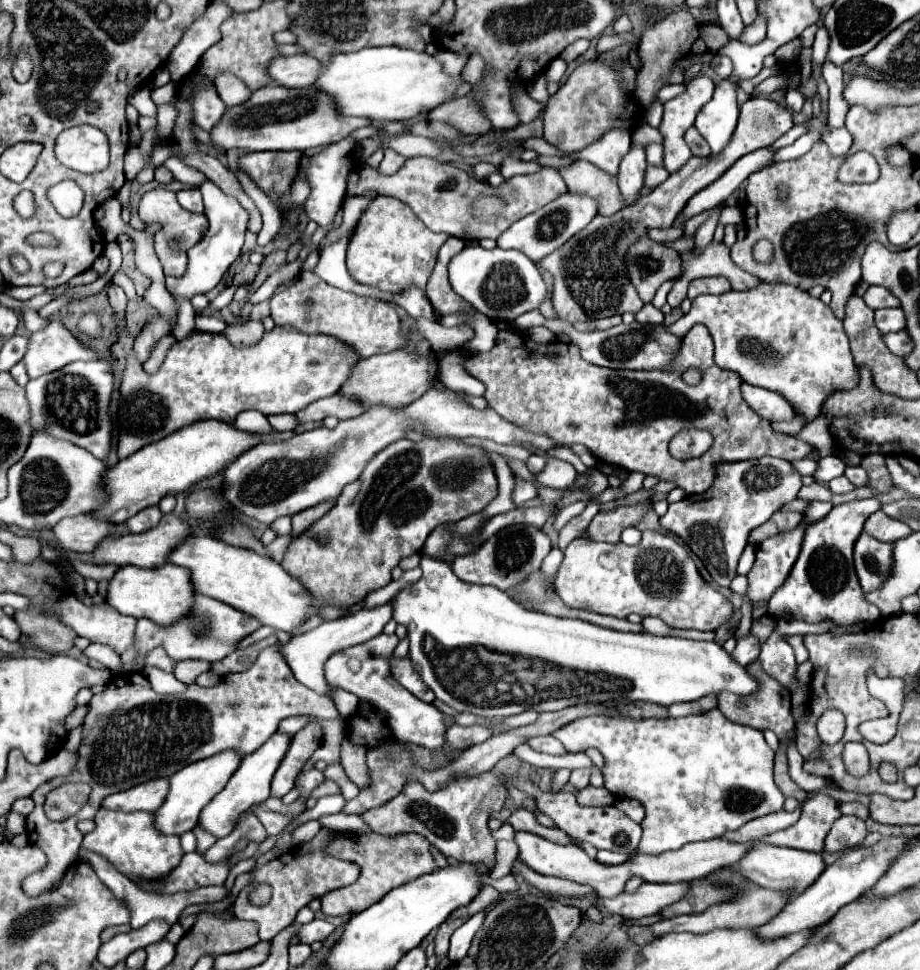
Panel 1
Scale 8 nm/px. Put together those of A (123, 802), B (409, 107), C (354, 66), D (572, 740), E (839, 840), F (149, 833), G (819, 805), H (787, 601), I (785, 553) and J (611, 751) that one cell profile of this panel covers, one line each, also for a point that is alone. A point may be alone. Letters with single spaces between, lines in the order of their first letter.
A
B C
D J
E
F
G
H
I

